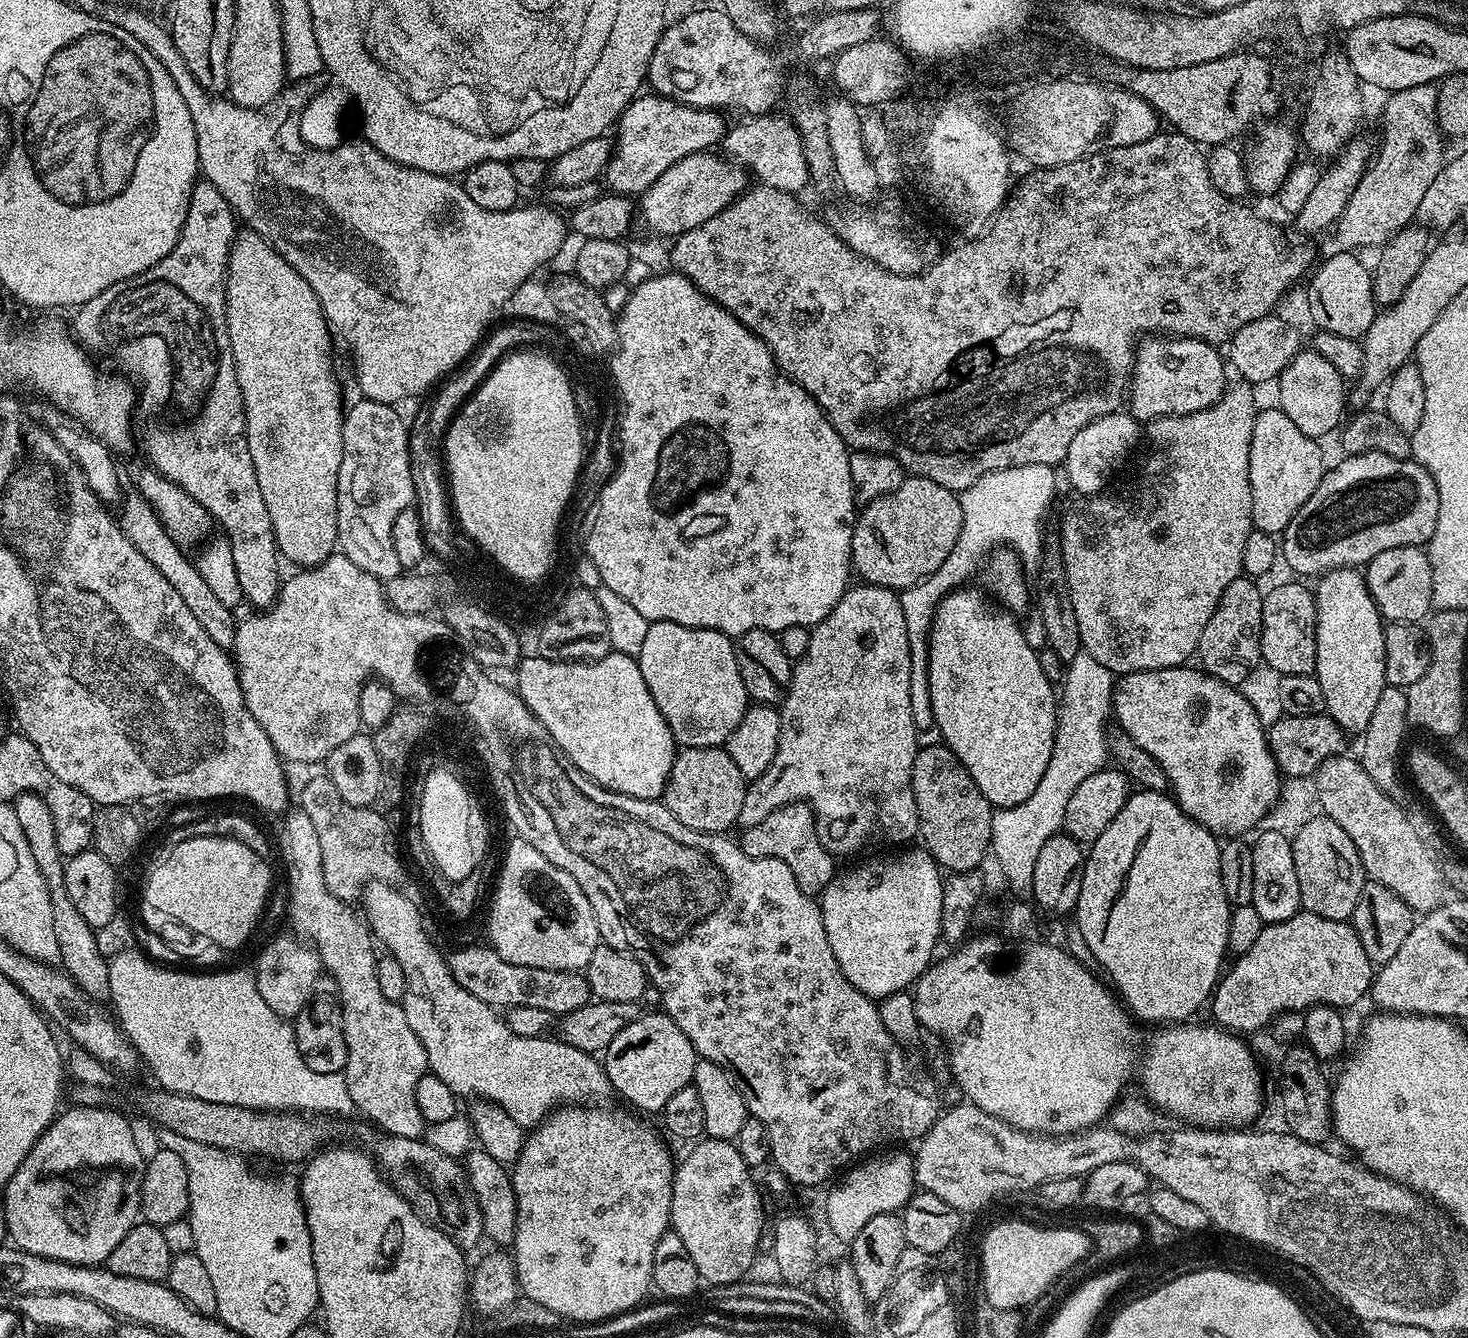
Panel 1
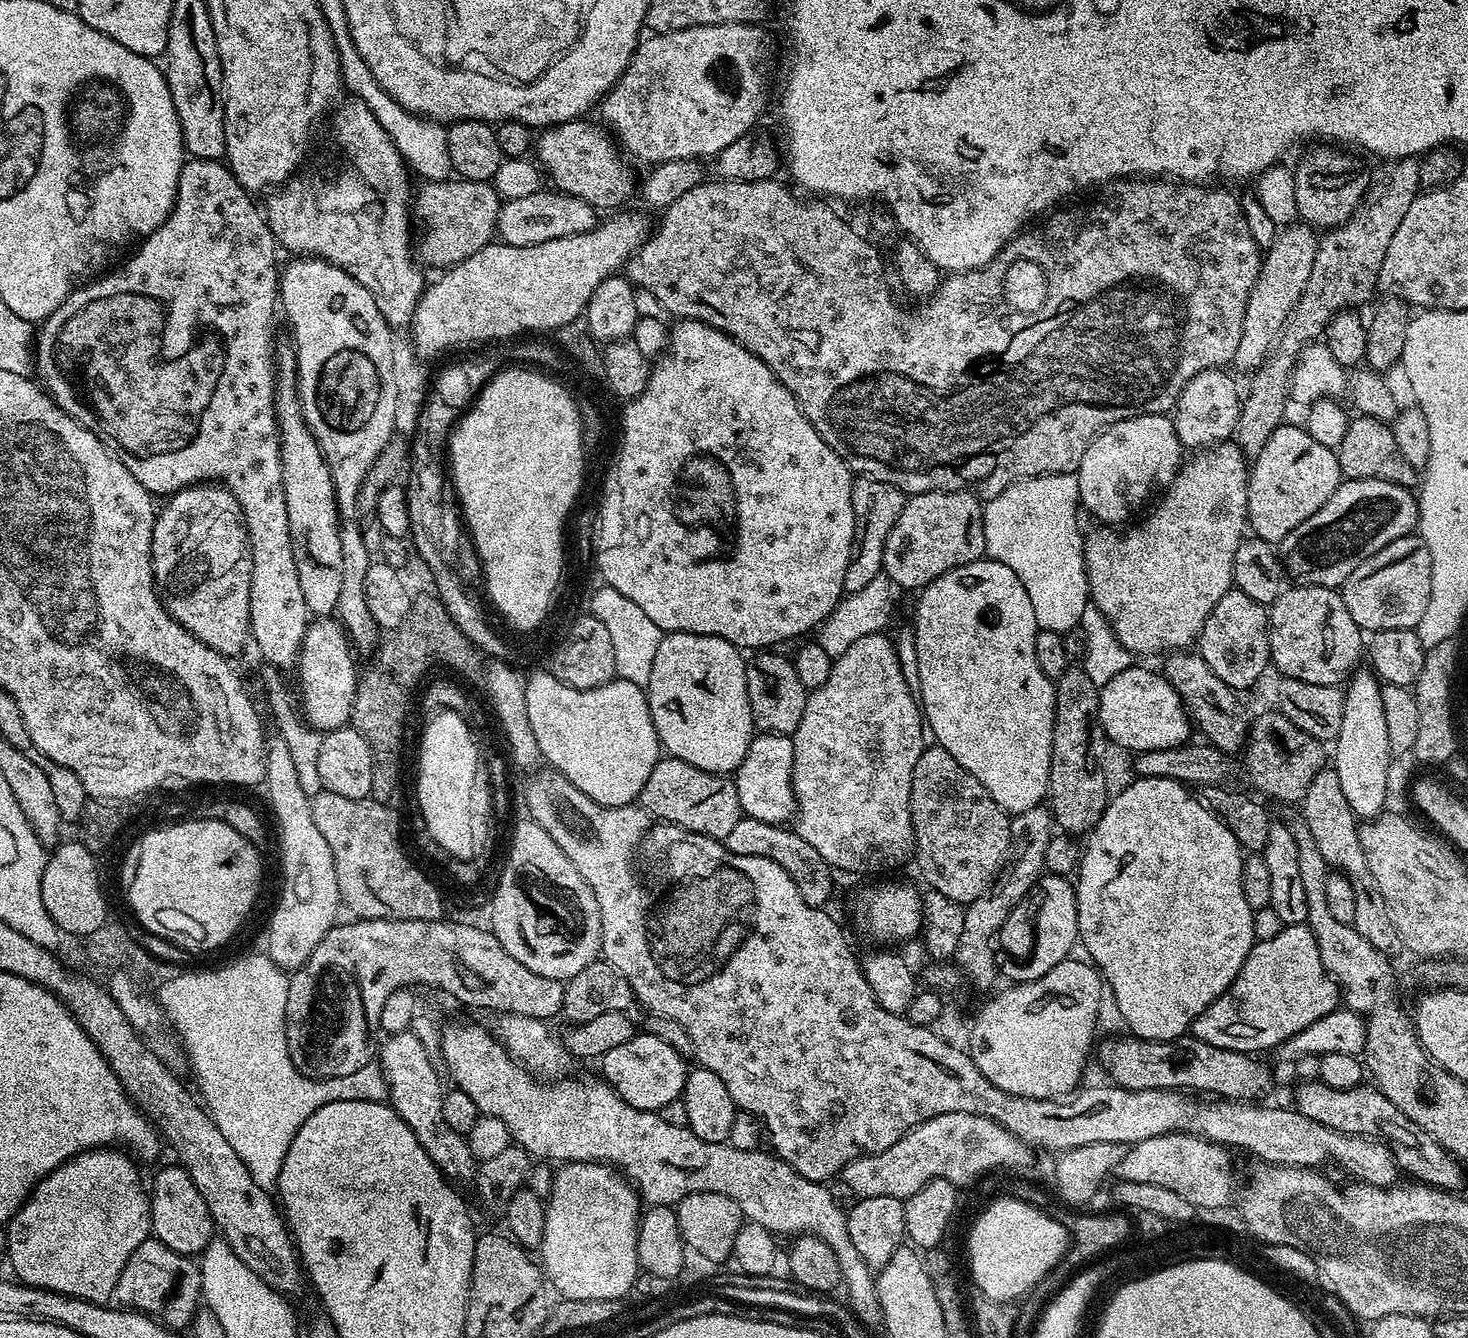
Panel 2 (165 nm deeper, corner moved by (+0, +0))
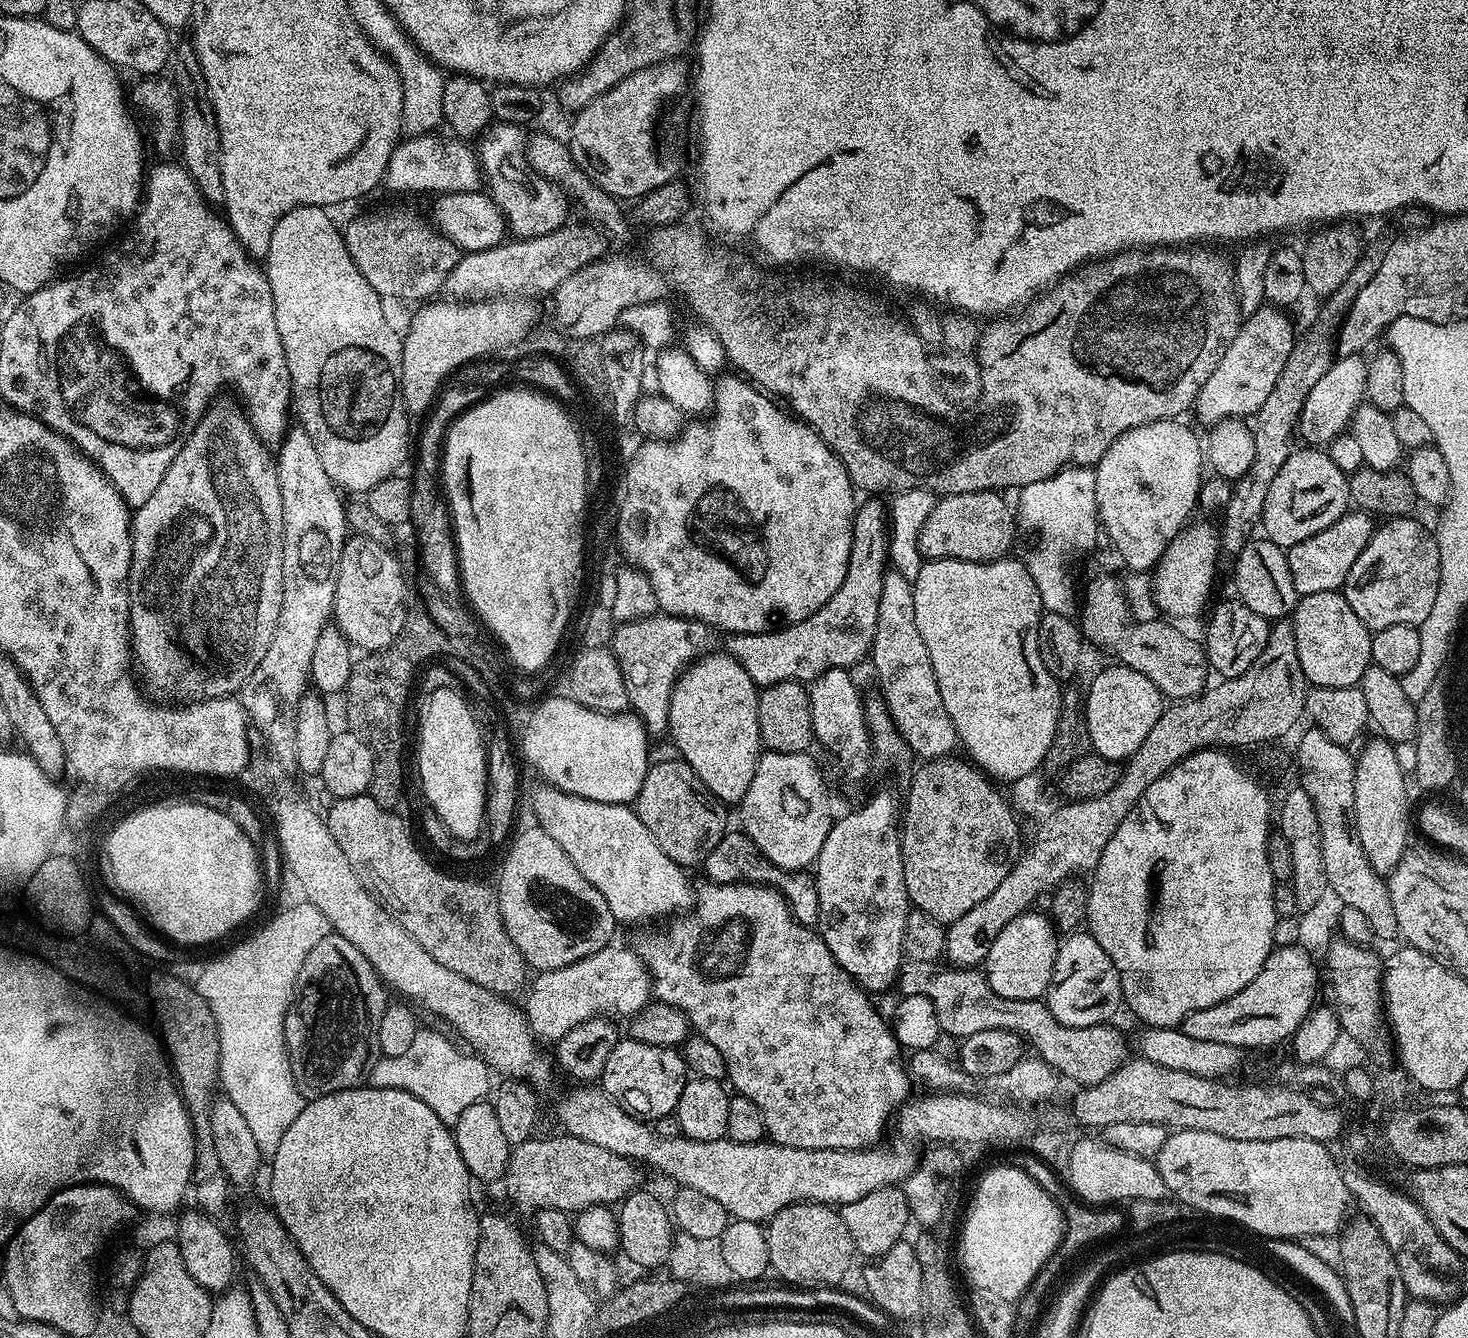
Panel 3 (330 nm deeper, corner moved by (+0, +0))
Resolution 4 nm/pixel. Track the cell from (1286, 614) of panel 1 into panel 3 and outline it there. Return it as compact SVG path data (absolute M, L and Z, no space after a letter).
M1339 591L1319 592L1297 599L1296 611L1290 617L1294 630L1294 642L1298 650L1298 662L1309 685L1317 688L1354 688L1359 685L1362 674L1372 663L1372 632L1350 610L1350 602Z

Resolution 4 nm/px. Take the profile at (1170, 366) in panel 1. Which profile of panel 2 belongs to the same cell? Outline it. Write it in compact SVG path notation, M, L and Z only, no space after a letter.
M1224 368L1202 370L1202 374L1190 378L1188 385L1181 390L1171 419L1185 449L1210 448L1233 439L1240 417L1242 396L1239 391L1236 393L1236 384L1226 373Z

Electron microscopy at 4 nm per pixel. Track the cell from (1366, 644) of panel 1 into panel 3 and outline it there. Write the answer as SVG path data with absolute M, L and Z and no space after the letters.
M1377 740L1355 757L1354 814L1356 833L1362 842L1362 850L1381 874L1392 871L1406 849L1408 841L1408 784L1404 767L1398 762L1396 748L1384 740Z

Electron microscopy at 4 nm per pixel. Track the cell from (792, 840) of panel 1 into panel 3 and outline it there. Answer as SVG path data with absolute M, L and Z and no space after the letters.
M729 830L724 837L710 850L710 854L704 860L702 871L707 879L714 884L764 884L767 888L777 888L784 901L790 906L792 917L805 926L816 926L820 922L820 903L818 902L818 890L815 879L807 871L787 872L774 862L770 862L754 846L750 837L740 830Z

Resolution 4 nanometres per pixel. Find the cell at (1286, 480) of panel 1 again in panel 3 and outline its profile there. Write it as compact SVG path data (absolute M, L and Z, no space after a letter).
M1300 446L1288 455L1286 462L1282 462L1282 470L1278 470L1274 482L1270 482L1262 532L1270 542L1287 550L1338 522L1349 508L1348 476L1334 466L1327 451L1314 446Z

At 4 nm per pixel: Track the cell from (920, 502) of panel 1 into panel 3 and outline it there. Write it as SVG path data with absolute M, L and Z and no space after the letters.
M996 490L940 496L922 526L920 555L928 560L969 560L983 564L1005 559L1011 553L1008 551L1018 533L1018 524L1013 509L1011 512L1000 496L1003 495Z

